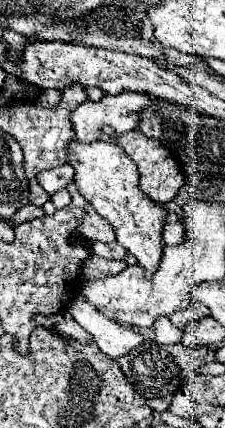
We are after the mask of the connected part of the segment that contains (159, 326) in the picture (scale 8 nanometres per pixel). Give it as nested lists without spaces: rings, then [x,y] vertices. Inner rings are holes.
[[[158,318],[158,320],[150,326],[150,330],[154,332],[154,340],[156,340],[158,344],[178,344],[180,338],[182,338],[180,330],[178,330],[176,326],[172,326],[172,322],[170,322],[168,318]]]

